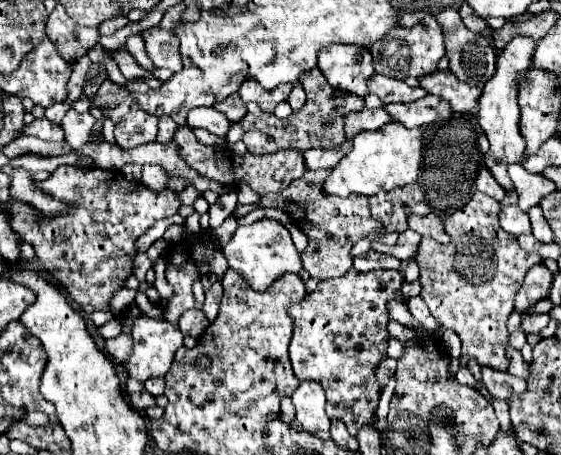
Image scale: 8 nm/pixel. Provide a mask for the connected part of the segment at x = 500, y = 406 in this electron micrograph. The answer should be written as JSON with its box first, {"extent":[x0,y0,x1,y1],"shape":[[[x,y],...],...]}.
{"extent":[490,397,512,431],"shape":[[[490,397],[490,403],[496,411],[496,417],[500,421],[500,429],[502,431],[510,431],[512,429],[512,423],[510,423],[510,415],[508,415],[508,401],[502,401],[502,399],[496,399],[496,397]]]}

